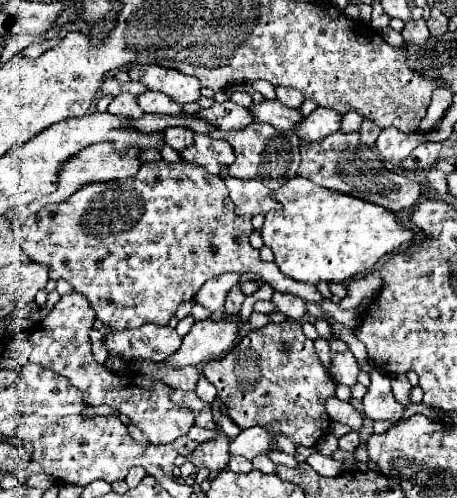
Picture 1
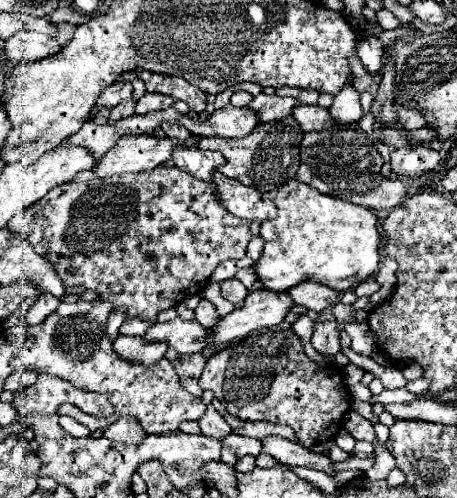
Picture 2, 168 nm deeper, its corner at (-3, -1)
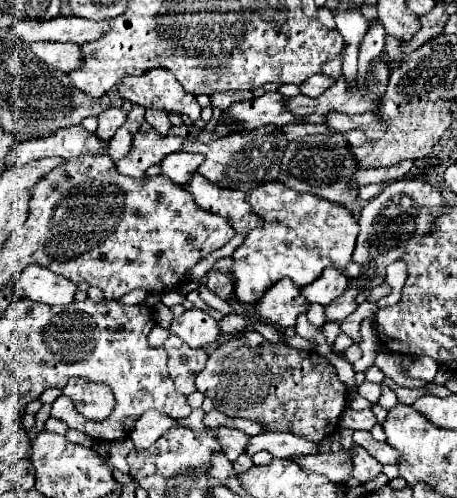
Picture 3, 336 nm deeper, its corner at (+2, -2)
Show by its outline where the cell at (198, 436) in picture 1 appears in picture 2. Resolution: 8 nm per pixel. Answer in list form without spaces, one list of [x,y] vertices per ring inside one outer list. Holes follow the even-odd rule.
[[[229,435],[227,439],[221,441],[223,451],[221,451],[221,461],[227,463],[229,467],[235,465],[235,461],[243,455],[253,455],[257,457],[263,449],[261,439],[251,439],[251,437],[241,437],[241,435]]]

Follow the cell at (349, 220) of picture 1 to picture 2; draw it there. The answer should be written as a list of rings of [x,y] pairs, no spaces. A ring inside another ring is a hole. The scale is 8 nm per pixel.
[[[297,179],[279,187],[271,195],[271,201],[277,207],[277,217],[261,223],[265,245],[255,263],[255,273],[263,289],[289,291],[301,281],[317,281],[337,291],[347,291],[375,275],[381,239],[377,217],[371,209],[323,195]]]

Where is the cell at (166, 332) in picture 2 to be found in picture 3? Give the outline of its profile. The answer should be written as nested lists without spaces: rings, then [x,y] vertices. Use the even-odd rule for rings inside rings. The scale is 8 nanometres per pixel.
[[[198,308],[186,310],[182,316],[174,318],[168,330],[170,334],[182,338],[190,348],[202,348],[220,336],[216,320]]]

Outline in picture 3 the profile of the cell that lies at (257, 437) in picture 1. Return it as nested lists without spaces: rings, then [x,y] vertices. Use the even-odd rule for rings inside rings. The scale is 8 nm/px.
[[[328,452],[328,454],[314,454],[314,456],[294,456],[296,464],[302,464],[306,472],[326,476],[332,482],[348,480],[352,476],[352,464],[350,464],[350,452]]]

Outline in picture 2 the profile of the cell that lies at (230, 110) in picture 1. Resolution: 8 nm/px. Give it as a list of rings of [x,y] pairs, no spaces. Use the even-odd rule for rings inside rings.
[[[261,93],[261,95],[253,97],[253,101],[251,101],[249,107],[255,107],[255,111],[259,111],[261,123],[267,123],[267,121],[277,121],[277,119],[289,117],[291,111],[293,111],[297,105],[301,105],[299,99]]]

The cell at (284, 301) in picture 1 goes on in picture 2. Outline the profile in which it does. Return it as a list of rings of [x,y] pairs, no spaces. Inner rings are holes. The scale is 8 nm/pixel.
[[[299,283],[299,287],[293,287],[289,293],[297,305],[303,305],[317,313],[325,311],[327,307],[339,301],[339,291],[331,287],[323,287],[319,283]]]

